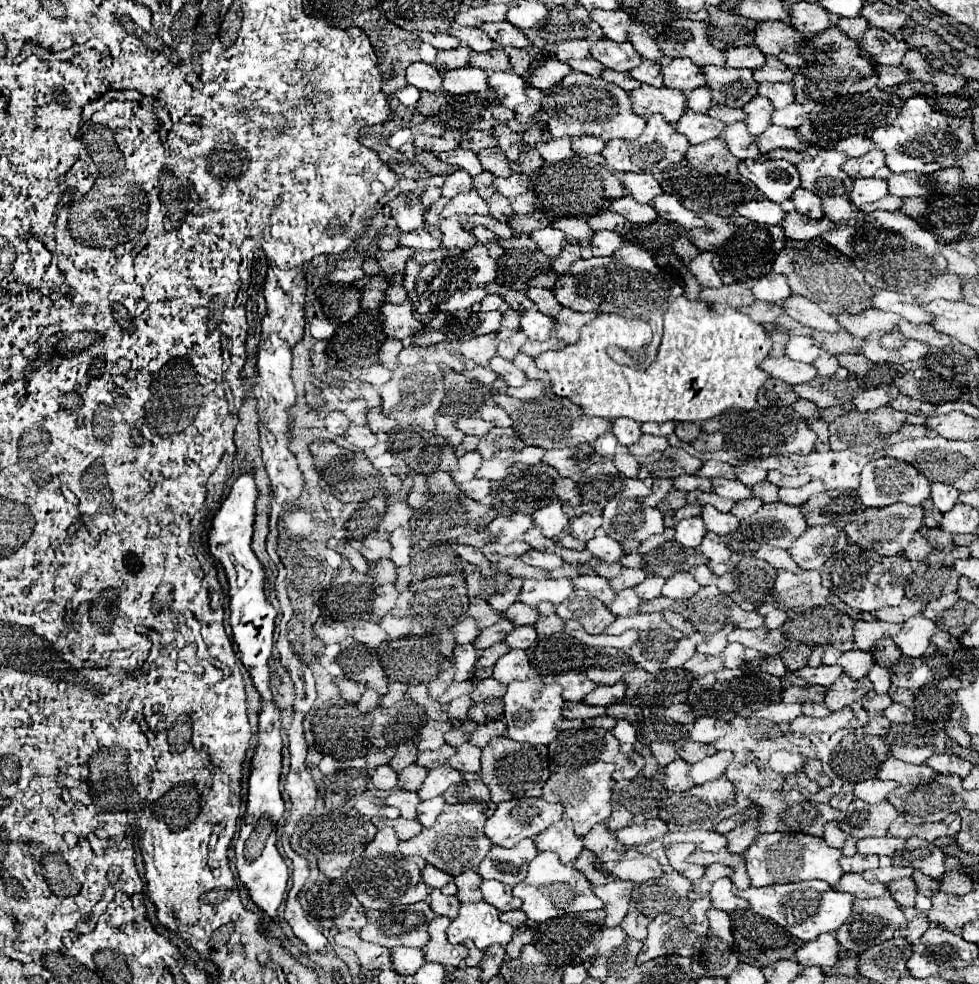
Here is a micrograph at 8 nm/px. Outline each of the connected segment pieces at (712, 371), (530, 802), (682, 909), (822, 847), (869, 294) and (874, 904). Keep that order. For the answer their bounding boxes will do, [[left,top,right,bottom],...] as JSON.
[[536,298,770,422],[484,798,564,848],[632,868,692,918],[744,832,844,886],[772,238,876,314],[836,894,908,954]]

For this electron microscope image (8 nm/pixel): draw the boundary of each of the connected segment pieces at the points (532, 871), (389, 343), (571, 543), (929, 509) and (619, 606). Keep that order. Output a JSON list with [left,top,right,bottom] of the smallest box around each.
[[514,852,606,922],[380,338,402,366],[554,530,586,550],[922,498,944,528],[610,588,644,616]]

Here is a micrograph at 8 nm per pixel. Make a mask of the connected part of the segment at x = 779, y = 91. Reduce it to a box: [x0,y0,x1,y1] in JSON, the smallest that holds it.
[758,82,796,108]

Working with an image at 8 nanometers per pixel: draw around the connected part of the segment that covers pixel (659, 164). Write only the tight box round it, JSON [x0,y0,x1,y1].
[602,114,690,178]

